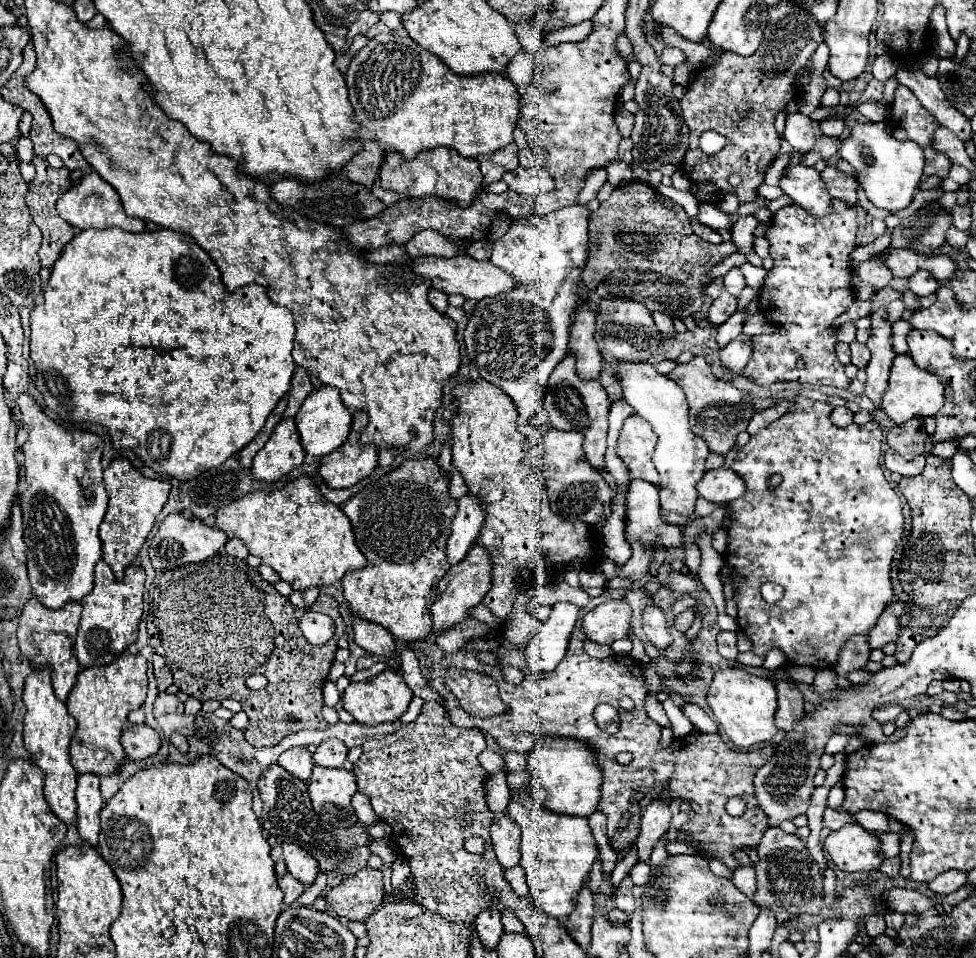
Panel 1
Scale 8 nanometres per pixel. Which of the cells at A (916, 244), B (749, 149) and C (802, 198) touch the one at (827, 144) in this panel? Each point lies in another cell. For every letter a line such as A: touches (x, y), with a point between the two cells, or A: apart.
A: apart
B: apart
C: touches (807, 165)

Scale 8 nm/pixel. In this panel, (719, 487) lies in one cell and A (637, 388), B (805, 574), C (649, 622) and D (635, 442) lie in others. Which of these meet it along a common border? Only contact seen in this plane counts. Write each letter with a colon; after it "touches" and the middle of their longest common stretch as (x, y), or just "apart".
A: touches (697, 482)
B: touches (742, 483)
C: apart
D: apart

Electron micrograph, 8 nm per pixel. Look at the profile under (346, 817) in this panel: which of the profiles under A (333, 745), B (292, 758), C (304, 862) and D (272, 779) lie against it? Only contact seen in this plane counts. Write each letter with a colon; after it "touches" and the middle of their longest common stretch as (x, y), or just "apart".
A: touches (328, 766)
B: touches (311, 772)
C: apart
D: touches (324, 820)

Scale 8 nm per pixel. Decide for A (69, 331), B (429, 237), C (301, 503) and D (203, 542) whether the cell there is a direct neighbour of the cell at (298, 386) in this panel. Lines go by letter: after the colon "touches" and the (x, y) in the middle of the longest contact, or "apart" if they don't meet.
A: touches (291, 379)
B: apart
C: apart
D: apart

